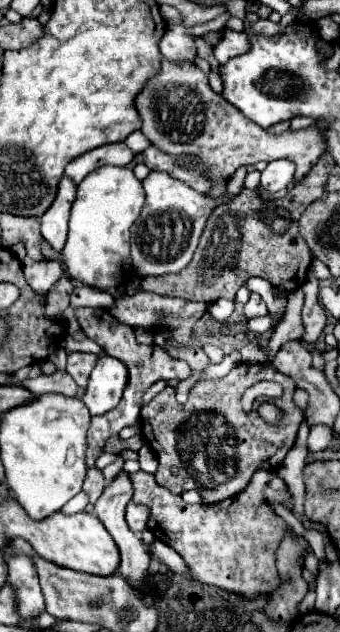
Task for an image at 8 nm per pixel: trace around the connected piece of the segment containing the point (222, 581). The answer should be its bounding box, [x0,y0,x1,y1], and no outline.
[130,469,290,599]

